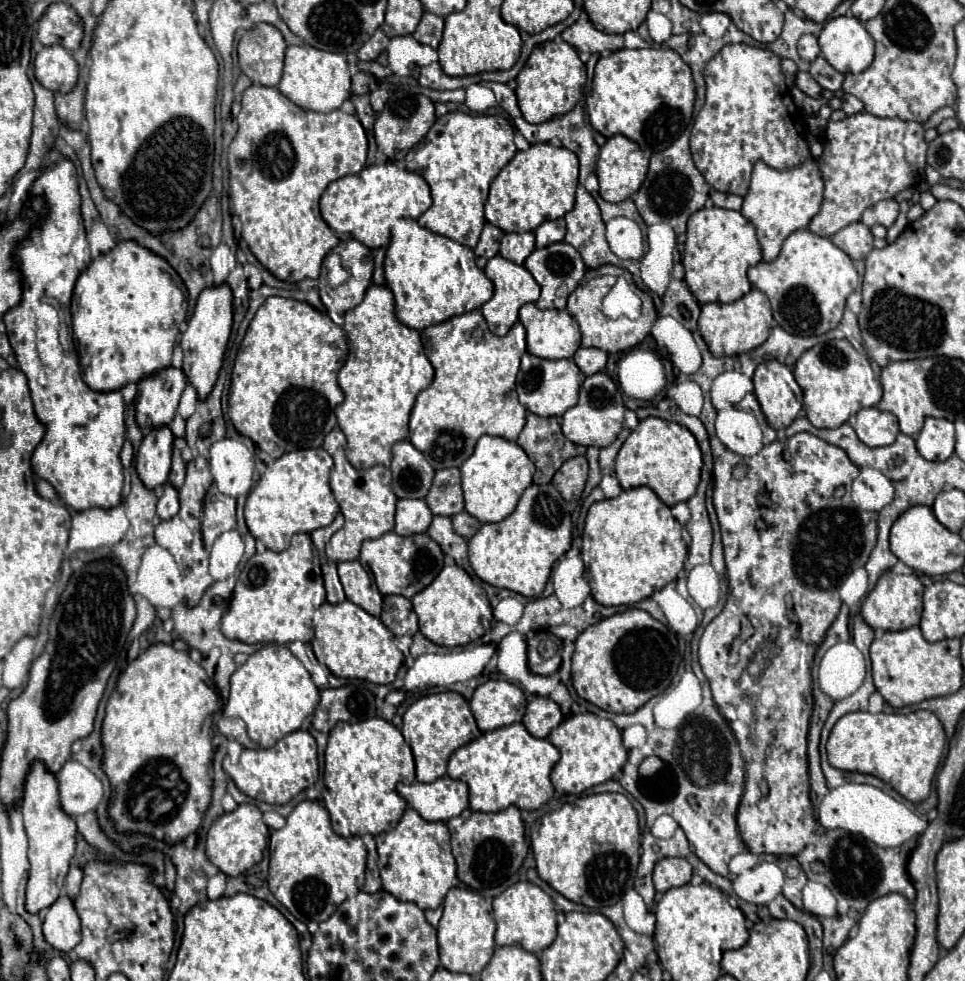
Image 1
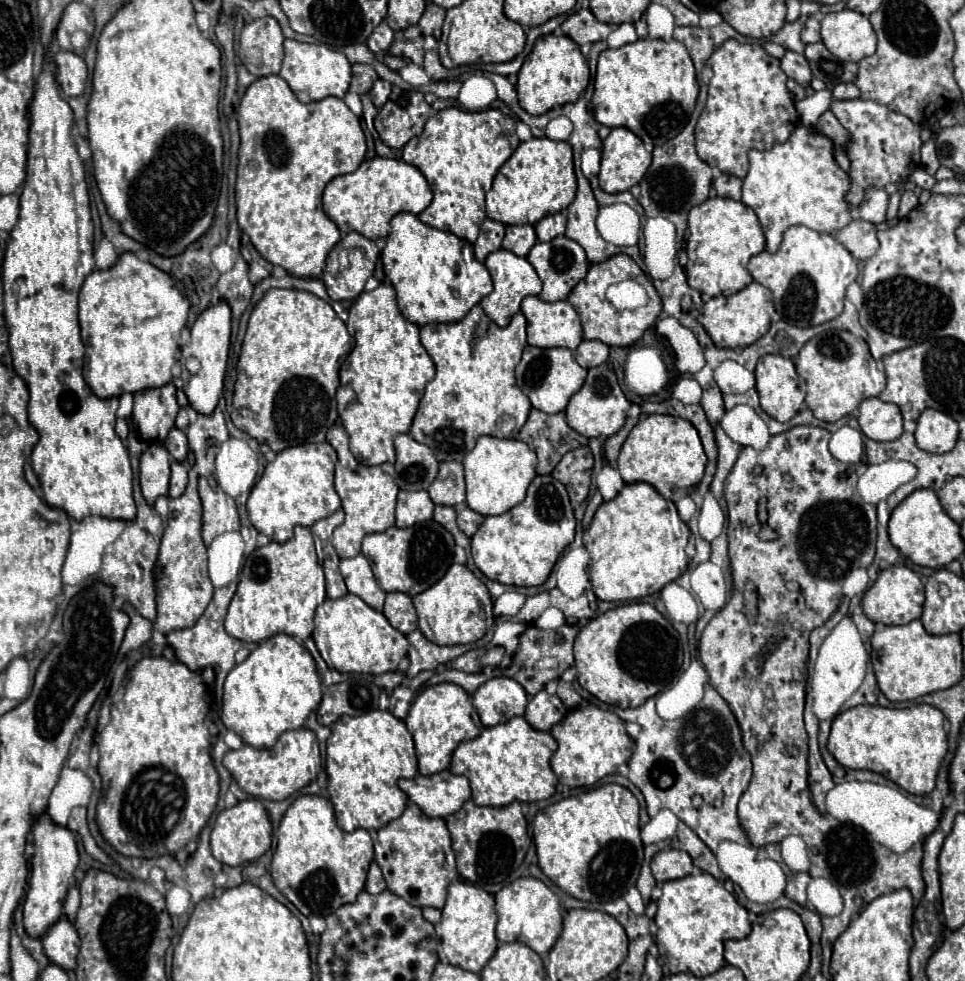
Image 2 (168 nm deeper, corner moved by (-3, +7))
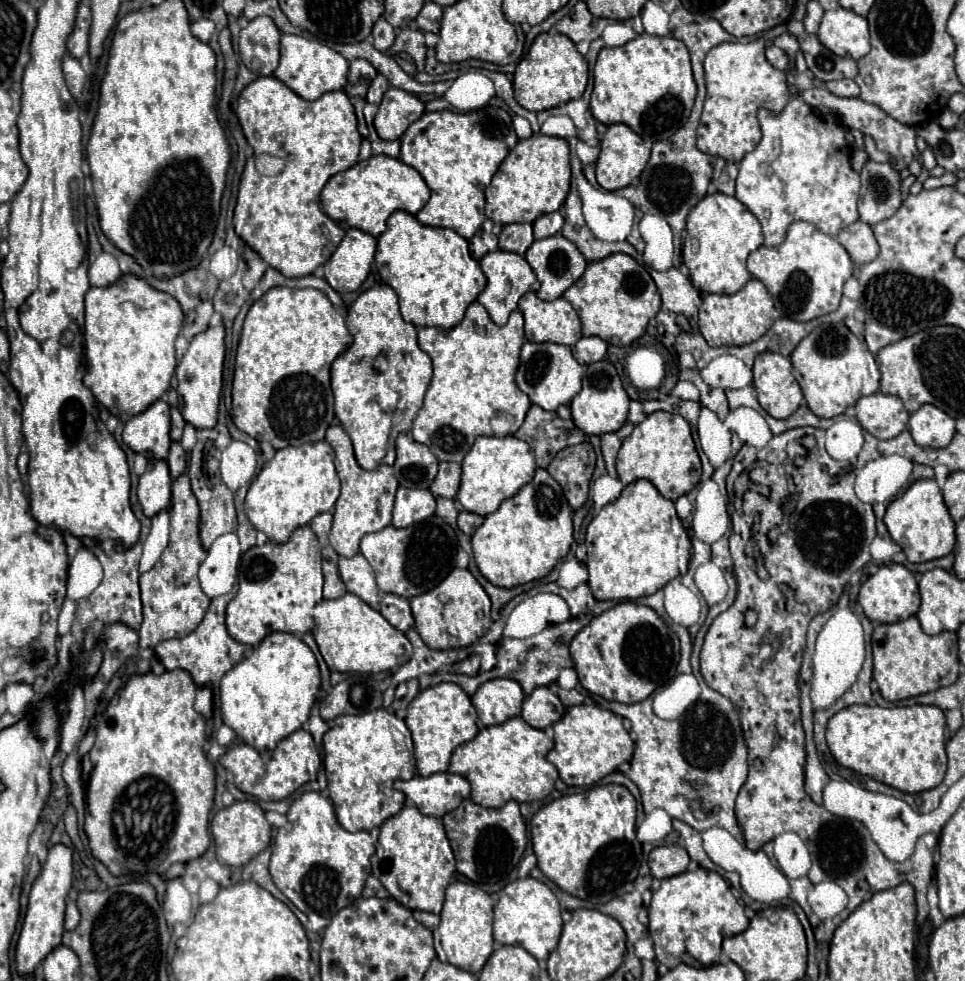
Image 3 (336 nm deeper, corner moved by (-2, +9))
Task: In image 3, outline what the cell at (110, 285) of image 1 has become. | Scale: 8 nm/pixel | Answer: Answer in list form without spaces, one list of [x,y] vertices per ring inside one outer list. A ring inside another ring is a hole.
[[[122,275],[114,285],[108,285],[104,289],[92,287],[86,293],[84,343],[88,369],[84,375],[84,385],[110,411],[110,415],[138,415],[146,411],[152,403],[162,399],[162,395],[168,391],[176,367],[174,341],[182,329],[182,319],[184,315],[180,303],[174,297],[152,289],[136,275]]]

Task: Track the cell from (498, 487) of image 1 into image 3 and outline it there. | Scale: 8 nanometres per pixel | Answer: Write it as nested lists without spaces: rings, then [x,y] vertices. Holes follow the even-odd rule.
[[[514,435],[478,437],[462,461],[462,481],[456,499],[462,503],[466,511],[486,517],[488,513],[494,513],[504,499],[510,499],[526,483],[530,483],[534,471],[536,471],[536,463],[532,449],[522,439]]]

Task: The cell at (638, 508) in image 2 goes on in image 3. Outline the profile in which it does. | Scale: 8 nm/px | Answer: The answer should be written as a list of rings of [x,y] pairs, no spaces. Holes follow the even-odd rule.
[[[638,479],[624,487],[620,499],[602,507],[586,531],[590,573],[588,585],[596,599],[638,599],[662,589],[674,577],[686,573],[690,561],[690,537],[676,515],[674,503],[664,499],[652,483]]]

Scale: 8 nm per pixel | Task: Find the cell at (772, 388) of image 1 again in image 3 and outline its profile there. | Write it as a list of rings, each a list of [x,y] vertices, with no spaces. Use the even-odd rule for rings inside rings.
[[[760,353],[754,361],[754,389],[762,409],[776,417],[790,417],[802,403],[802,391],[792,375],[792,363],[780,353]]]

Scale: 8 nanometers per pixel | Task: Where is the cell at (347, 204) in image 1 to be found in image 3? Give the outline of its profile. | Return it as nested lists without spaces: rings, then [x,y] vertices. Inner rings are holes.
[[[372,155],[368,161],[358,161],[354,167],[330,177],[322,189],[320,205],[324,213],[342,229],[356,227],[372,237],[378,237],[386,231],[386,219],[394,211],[402,209],[416,215],[428,203],[428,199],[430,189],[414,167],[388,155]]]

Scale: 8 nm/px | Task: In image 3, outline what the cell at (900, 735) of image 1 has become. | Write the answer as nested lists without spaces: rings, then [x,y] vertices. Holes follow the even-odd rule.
[[[850,705],[830,717],[826,728],[826,742],[830,753],[842,767],[914,795],[936,787],[944,779],[944,729],[946,717],[934,705],[892,709],[884,709],[878,705]]]

